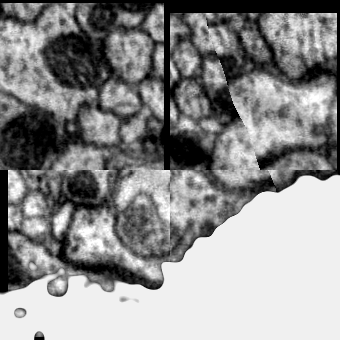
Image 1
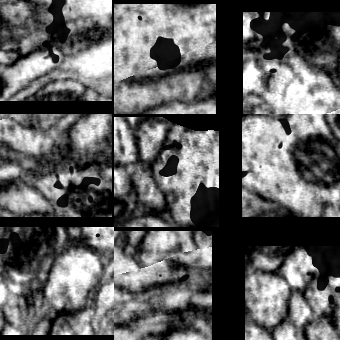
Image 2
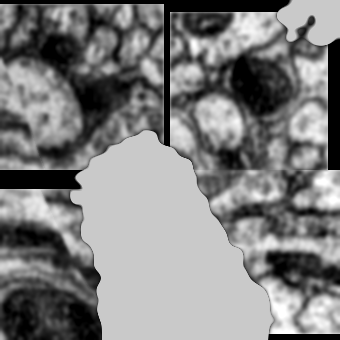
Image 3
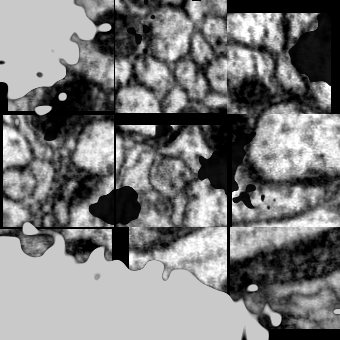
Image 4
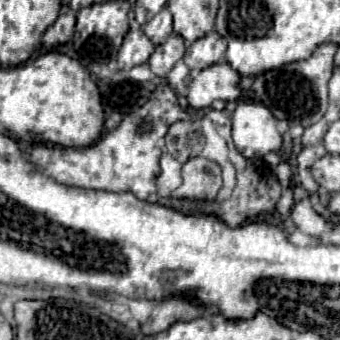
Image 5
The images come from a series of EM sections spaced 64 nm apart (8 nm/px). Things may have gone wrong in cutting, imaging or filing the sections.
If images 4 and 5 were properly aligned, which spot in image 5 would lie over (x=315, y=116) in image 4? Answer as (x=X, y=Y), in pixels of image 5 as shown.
(x=45, y=80)

